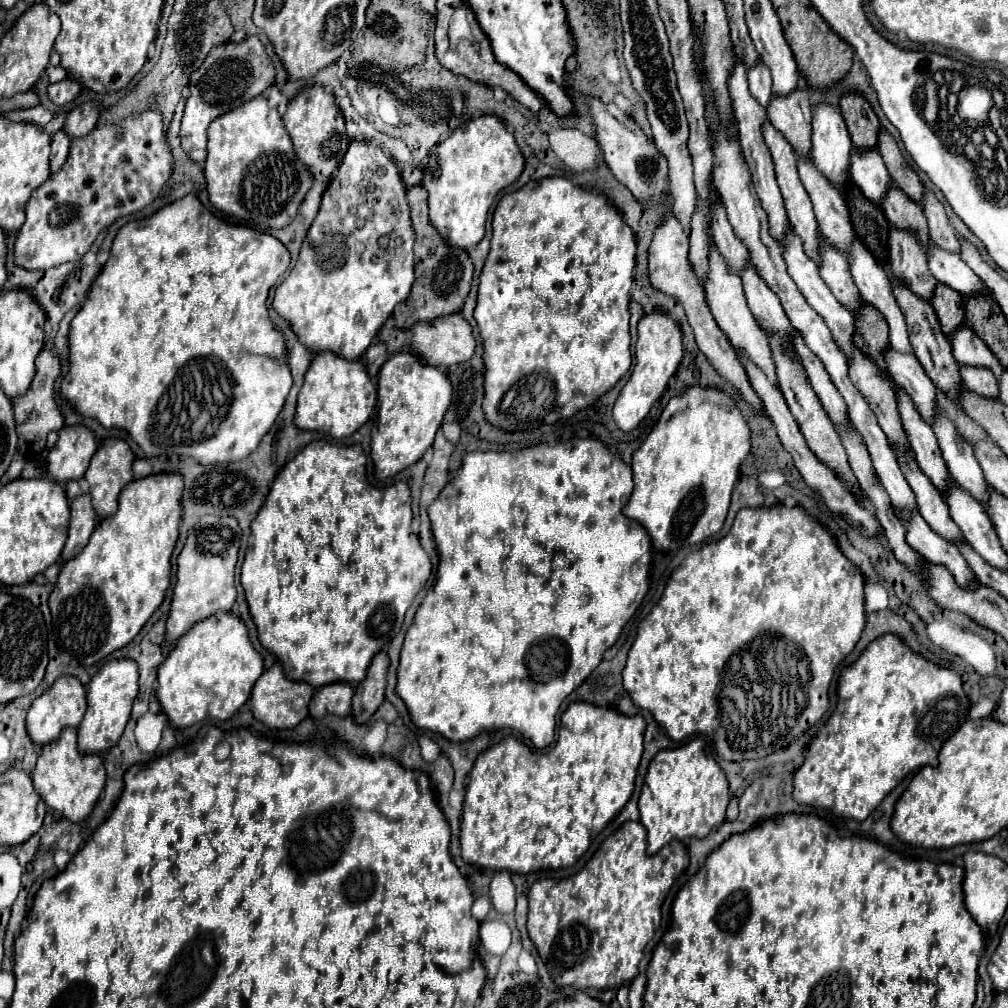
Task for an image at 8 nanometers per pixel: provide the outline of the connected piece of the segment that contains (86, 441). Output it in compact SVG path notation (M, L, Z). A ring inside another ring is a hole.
M65 426L59 432L57 444L49 450L47 470L57 482L83 478L89 460L97 450L95 434L85 426Z

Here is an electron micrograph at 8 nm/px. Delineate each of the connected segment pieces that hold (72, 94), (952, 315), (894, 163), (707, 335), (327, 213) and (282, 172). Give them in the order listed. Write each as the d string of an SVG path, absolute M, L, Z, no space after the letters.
M65 78L61 82L49 84L47 92L49 92L49 98L53 104L67 104L67 102L77 98L77 94L81 92L81 84L71 80L71 78Z
M937 284L935 286L931 306L933 306L945 334L951 334L953 330L957 330L965 320L963 298L957 290L949 288L947 284Z
M883 128L879 130L879 140L877 140L877 150L895 182L895 186L899 186L911 200L919 202L921 200L921 192L923 186L919 182L919 176L911 170L911 166L905 162L897 142L893 140L893 136L889 132L885 132Z
M671 212L663 214L661 222L655 228L653 242L649 246L649 282L651 282L653 290L673 296L683 304L699 350L707 356L707 360L715 366L715 370L721 376L725 376L737 390L741 390L741 394L745 396L745 400L751 404L753 410L763 410L763 404L757 398L757 394L753 392L753 388L745 376L745 370L741 370L741 364L737 364L737 354L733 352L733 346L729 344L725 332L717 326L717 322L713 320L709 308L705 304L705 294L701 292L701 284L697 282L697 276L689 262L689 244L687 242L689 242L689 238L685 236L685 232L681 232L681 226L677 224L675 216Z
M353 138L337 174L323 192L319 214L313 220L295 268L279 284L273 298L273 308L291 322L293 332L311 350L331 350L347 360L359 360L383 322L391 316L393 308L407 300L413 284L413 244L417 240L411 224L411 212L407 202L407 188L401 180L401 172L391 156L383 152L375 140Z
M257 96L209 124L205 180L209 200L217 210L263 228L289 226L313 186L313 174L297 158L279 112L269 106L265 96Z

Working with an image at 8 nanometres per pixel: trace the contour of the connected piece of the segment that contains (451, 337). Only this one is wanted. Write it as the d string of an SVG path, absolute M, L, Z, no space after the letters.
M461 314L453 316L441 316L429 324L415 324L411 330L411 348L413 352L421 354L421 360L427 360L427 364L437 364L443 368L449 368L453 364L461 364L471 360L475 354L475 338L469 322Z

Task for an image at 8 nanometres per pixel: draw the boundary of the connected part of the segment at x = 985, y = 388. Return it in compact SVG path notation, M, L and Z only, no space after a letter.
M961 366L959 368L963 384L977 392L979 396L997 398L997 378L995 374L985 366Z

